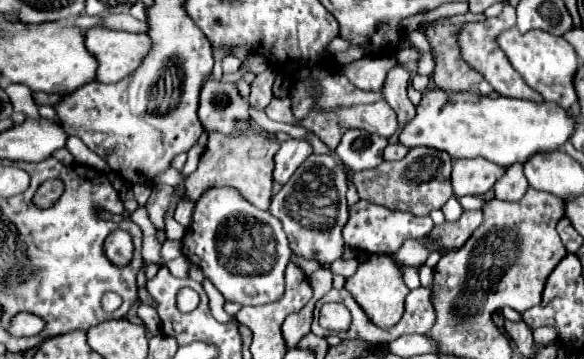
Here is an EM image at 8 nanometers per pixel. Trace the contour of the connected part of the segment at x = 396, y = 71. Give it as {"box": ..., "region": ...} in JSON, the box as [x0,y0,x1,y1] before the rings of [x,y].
{"box":[382,64,416,126],"region":[[[396,64],[386,74],[386,80],[384,80],[384,86],[382,86],[382,94],[384,94],[386,102],[390,104],[390,108],[396,112],[400,126],[404,122],[408,122],[408,118],[412,118],[412,114],[416,114],[414,104],[406,96],[408,82],[410,82],[408,70],[402,64]]]}

